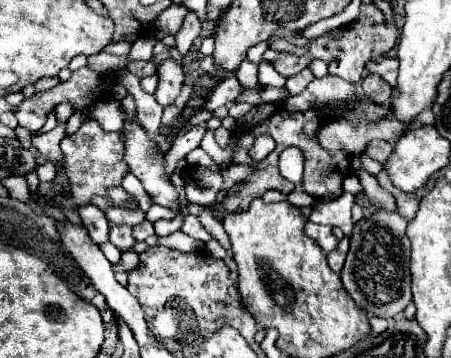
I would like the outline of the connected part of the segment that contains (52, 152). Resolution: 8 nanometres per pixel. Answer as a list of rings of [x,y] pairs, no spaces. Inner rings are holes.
[[[58,123],[56,129],[44,133],[44,135],[32,135],[32,145],[42,153],[60,163],[62,169],[62,151],[60,151],[60,141],[66,135],[66,123]]]

